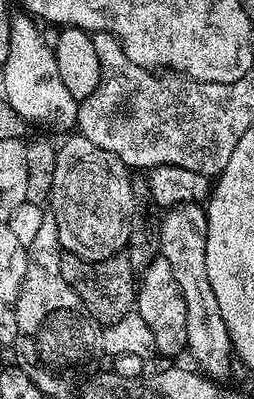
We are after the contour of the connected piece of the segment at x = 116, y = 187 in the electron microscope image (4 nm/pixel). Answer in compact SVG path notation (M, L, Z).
M71 133L64 139L67 140L63 144L58 144L55 163L49 171L50 214L57 221L63 245L71 243L70 250L80 251L86 262L105 261L109 255L120 254L131 239L131 214L135 211L132 168L83 135Z

